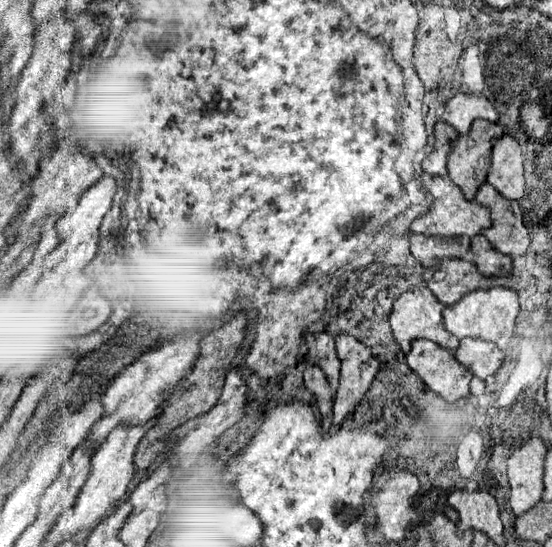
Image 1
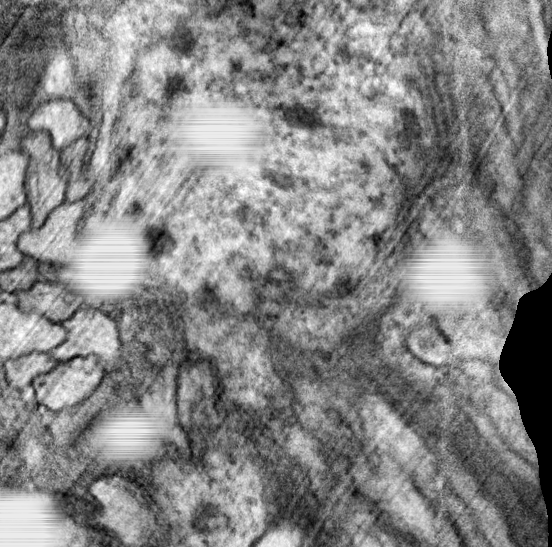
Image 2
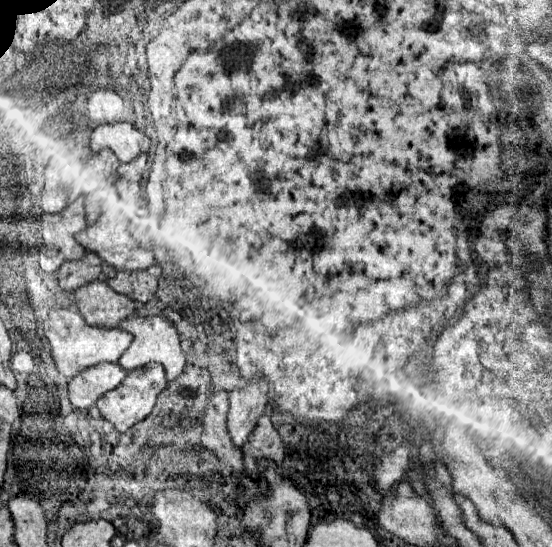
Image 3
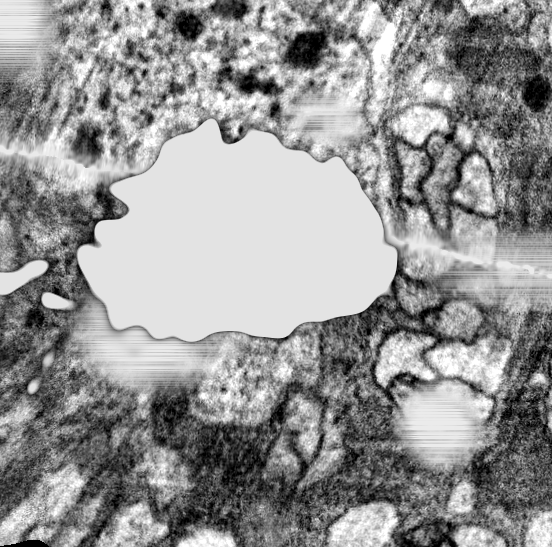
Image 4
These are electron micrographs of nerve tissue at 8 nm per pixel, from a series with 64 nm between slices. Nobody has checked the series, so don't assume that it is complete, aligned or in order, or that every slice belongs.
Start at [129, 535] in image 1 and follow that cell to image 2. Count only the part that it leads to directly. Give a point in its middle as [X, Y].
[372, 546]

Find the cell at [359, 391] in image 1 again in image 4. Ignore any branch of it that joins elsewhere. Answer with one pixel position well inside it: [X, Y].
[331, 457]

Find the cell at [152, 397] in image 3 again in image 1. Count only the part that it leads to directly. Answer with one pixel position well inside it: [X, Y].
[437, 367]

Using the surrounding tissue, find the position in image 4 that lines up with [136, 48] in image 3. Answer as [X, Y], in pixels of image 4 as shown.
[408, 31]

